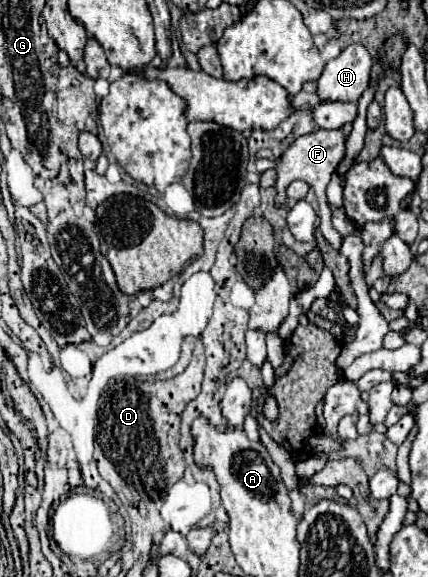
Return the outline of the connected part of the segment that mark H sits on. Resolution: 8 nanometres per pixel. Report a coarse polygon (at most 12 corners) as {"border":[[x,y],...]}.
{"border":[[361,43],[327,61],[319,97],[357,103],[373,57]]}

